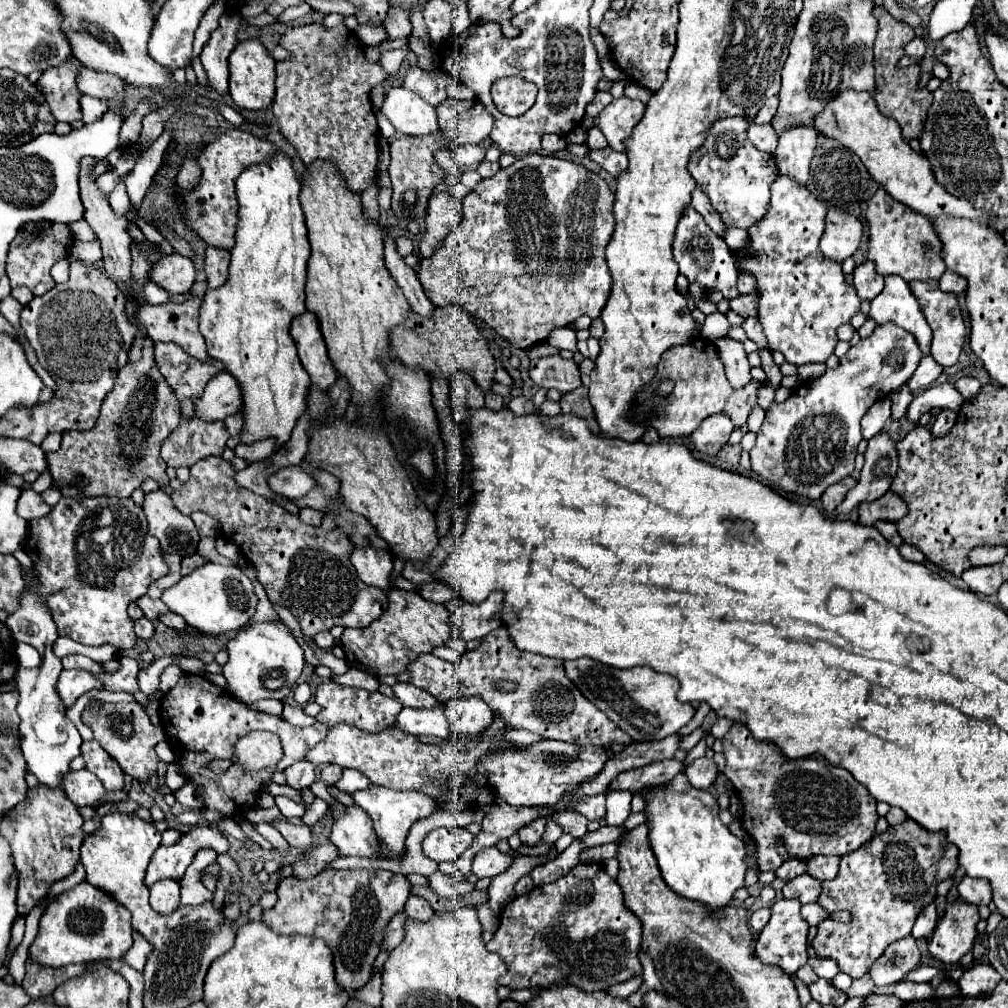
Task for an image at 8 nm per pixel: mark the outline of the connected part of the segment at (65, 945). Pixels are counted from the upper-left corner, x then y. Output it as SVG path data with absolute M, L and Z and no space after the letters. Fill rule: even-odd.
M87 881L79 883L75 889L61 893L55 901L51 901L45 909L45 915L39 919L39 933L29 947L31 961L49 967L65 967L71 963L91 963L91 961L107 961L107 959L121 959L133 945L131 939L131 913L117 905L105 891L89 885Z

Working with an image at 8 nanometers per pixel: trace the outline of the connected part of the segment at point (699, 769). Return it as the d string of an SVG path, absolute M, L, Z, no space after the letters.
M701 757L701 759L695 759L687 769L685 769L685 775L689 777L689 783L697 789L709 789L715 779L717 779L717 765L713 759L707 759L707 757Z

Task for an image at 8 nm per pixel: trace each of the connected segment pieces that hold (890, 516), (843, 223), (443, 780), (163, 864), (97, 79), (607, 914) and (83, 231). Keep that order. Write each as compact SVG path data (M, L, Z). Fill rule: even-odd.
M887 491L877 501L865 501L865 505L859 505L859 523L861 525L873 525L875 521L891 521L897 523L907 513L907 505L901 497L897 497L893 491Z
M829 211L819 249L827 259L843 263L857 251L861 235L863 225L855 215L845 211Z
M495 719L489 729L477 737L457 737L451 735L443 745L423 745L415 735L403 733L397 727L383 729L383 733L365 733L363 729L353 729L353 725L333 725L329 729L327 739L315 745L305 759L315 765L337 763L341 767L351 767L361 771L381 787L389 787L395 791L419 789L431 795L437 801L439 809L447 811L467 811L475 809L475 789L465 781L465 773L475 777L475 783L485 785L485 777L475 771L475 763L489 751L497 751L503 747L515 747L507 743L501 735L507 725L501 719Z
M193 827L189 833L185 833L175 845L159 847L155 855L151 857L151 863L147 867L145 885L151 887L155 881L169 877L169 879L181 879L185 869L191 865L195 853L201 848L214 849L217 855L225 853L229 849L229 843L223 833L211 827Z
M83 67L77 77L77 87L89 97L107 101L111 109L127 107L125 85L119 77L113 77L111 73L99 73L99 71Z
M579 863L559 881L535 887L529 895L517 897L505 905L499 917L499 929L487 943L487 949L501 955L509 965L509 973L501 977L501 985L511 989L547 989L551 985L575 985L585 993L605 991L611 985L629 981L631 977L643 975L639 961L641 943L641 921L623 905L621 887L611 879L599 863Z
M81 219L77 222L70 224L69 228L71 232L75 234L73 235L74 239L78 241L85 242L85 241L93 241L96 239L96 235L93 233L93 230L85 221L85 219Z

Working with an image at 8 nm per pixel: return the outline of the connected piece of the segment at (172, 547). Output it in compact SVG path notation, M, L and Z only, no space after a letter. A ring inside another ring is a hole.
M157 489L145 495L143 511L149 521L149 533L159 539L163 553L177 553L179 557L189 557L197 551L199 533L191 517L175 509L169 493Z

